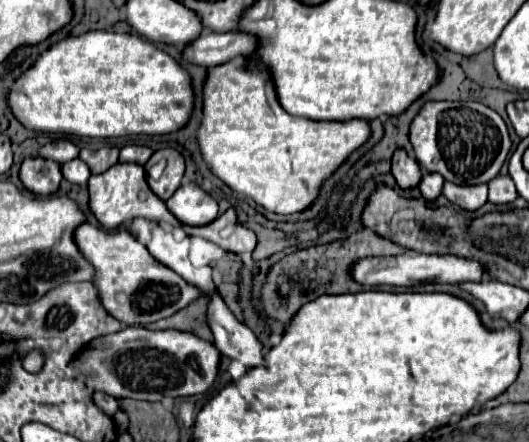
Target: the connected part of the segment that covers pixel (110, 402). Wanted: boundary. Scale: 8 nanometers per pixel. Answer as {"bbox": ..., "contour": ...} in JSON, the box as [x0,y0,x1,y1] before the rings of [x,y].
{"bbox":[93,392,119,417],"contour":[[[95,392],[93,394],[93,401],[97,407],[103,410],[107,415],[113,417],[119,406],[116,398],[102,392]]]}

